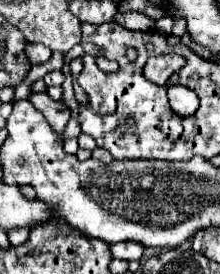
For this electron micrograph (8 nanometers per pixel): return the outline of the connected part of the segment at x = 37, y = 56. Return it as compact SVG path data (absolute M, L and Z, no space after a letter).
M26 44L26 56L30 64L44 64L50 60L50 50L46 50L42 44Z

